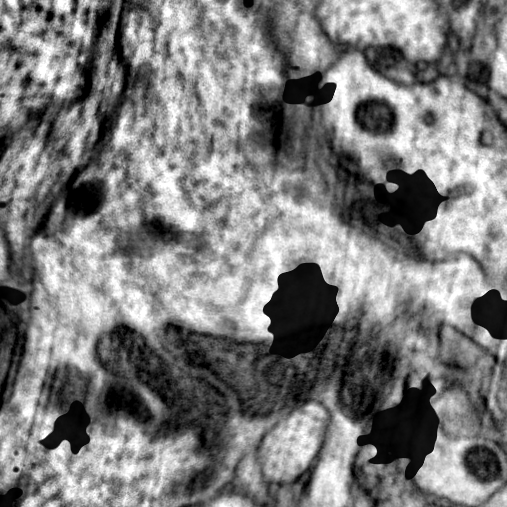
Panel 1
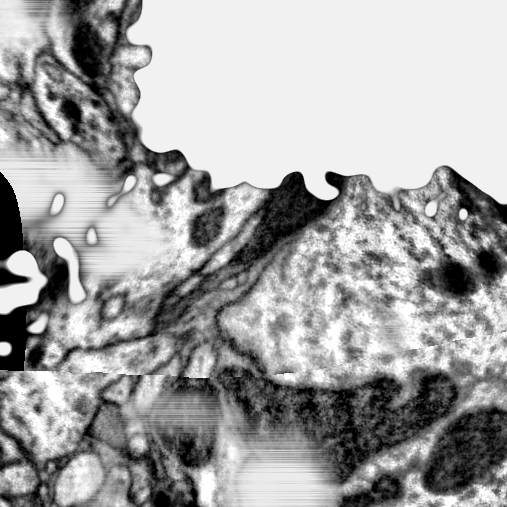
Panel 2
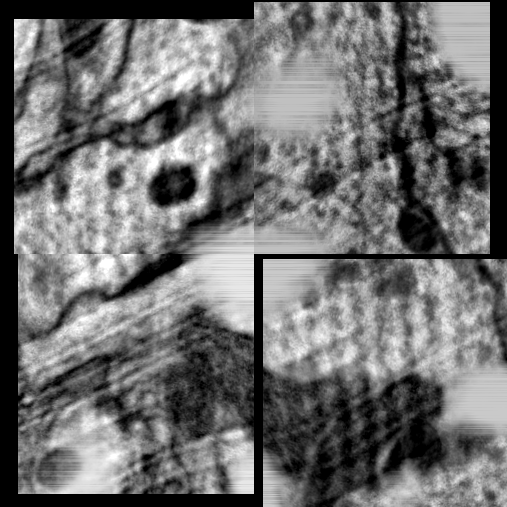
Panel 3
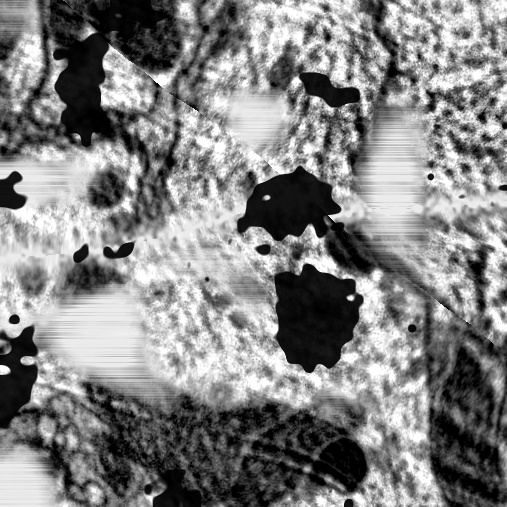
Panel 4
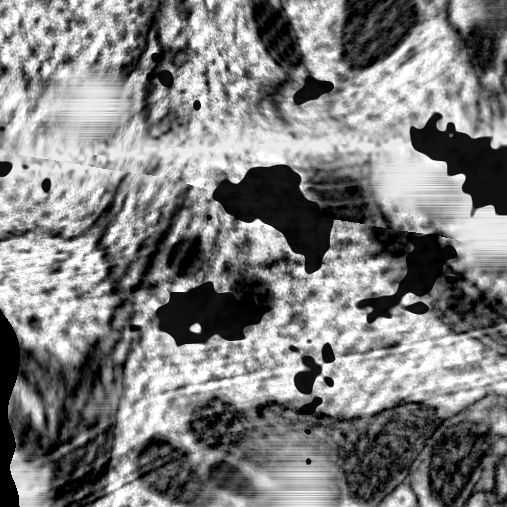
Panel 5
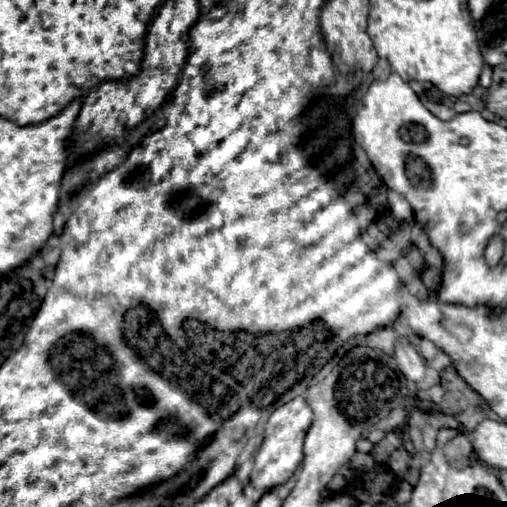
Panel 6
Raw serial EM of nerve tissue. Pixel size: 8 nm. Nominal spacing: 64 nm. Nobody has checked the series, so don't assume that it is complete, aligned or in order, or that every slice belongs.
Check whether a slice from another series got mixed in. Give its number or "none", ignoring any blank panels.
none

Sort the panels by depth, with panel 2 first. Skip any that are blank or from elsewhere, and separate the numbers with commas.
2, 6, 5, 1, 3, 4

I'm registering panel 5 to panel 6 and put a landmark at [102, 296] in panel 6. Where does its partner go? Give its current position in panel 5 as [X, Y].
[170, 395]

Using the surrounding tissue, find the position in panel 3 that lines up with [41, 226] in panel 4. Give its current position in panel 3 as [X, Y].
[94, 219]

